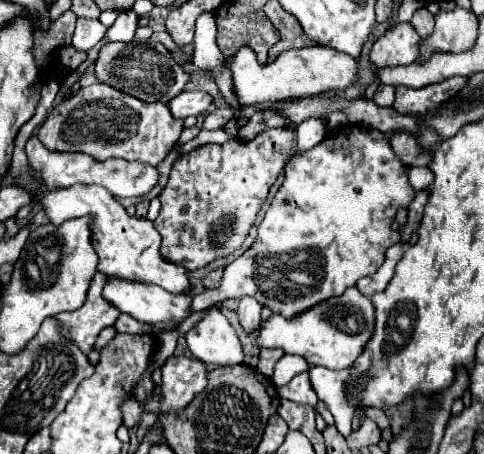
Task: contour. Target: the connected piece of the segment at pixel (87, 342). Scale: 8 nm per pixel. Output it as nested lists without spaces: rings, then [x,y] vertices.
[[[96,273],[90,289],[88,289],[88,297],[84,307],[80,307],[80,311],[72,311],[72,313],[60,313],[56,315],[56,323],[62,331],[62,335],[76,345],[84,355],[88,355],[94,347],[94,341],[98,337],[98,333],[104,327],[110,327],[120,313],[116,313],[116,309],[110,303],[104,303],[100,291],[104,287],[104,275]]]

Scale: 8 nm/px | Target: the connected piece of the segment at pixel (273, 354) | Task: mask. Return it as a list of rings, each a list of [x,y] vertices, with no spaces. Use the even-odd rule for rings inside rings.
[[[262,349],[258,355],[256,369],[266,378],[271,379],[276,361],[284,355],[282,349]]]

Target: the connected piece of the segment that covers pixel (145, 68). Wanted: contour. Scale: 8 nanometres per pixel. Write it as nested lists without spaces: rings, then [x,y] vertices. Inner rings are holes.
[[[108,43],[100,51],[96,59],[96,77],[98,81],[116,87],[122,93],[128,93],[140,101],[162,101],[168,103],[172,97],[182,93],[184,85],[188,83],[188,73],[178,65],[172,55],[166,51],[162,43],[150,45],[150,43]]]

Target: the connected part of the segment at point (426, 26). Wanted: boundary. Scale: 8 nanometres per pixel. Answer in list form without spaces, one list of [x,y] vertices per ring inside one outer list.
[[[420,7],[420,9],[414,13],[414,17],[410,19],[410,25],[412,25],[412,29],[414,29],[420,37],[430,35],[430,33],[432,33],[432,13],[428,13],[424,7]]]

